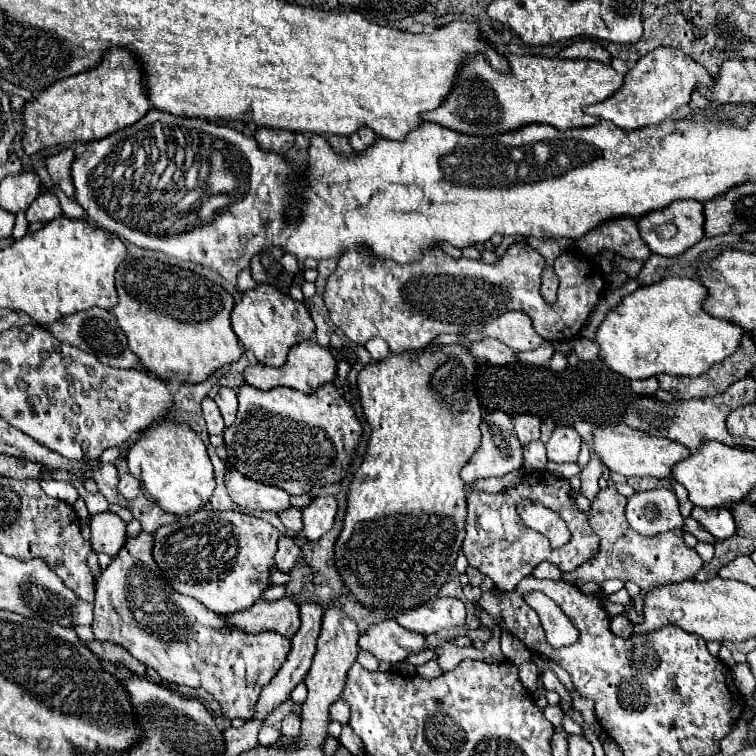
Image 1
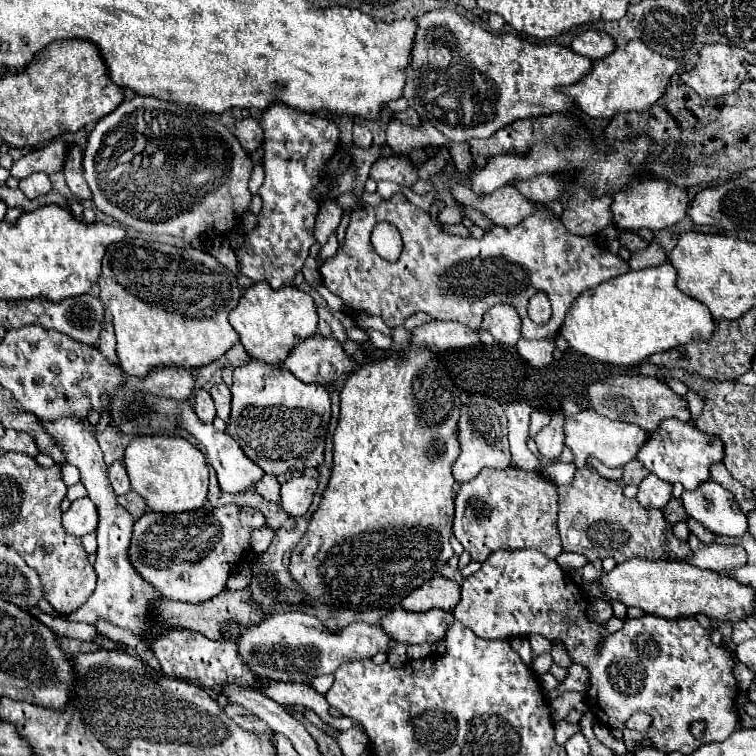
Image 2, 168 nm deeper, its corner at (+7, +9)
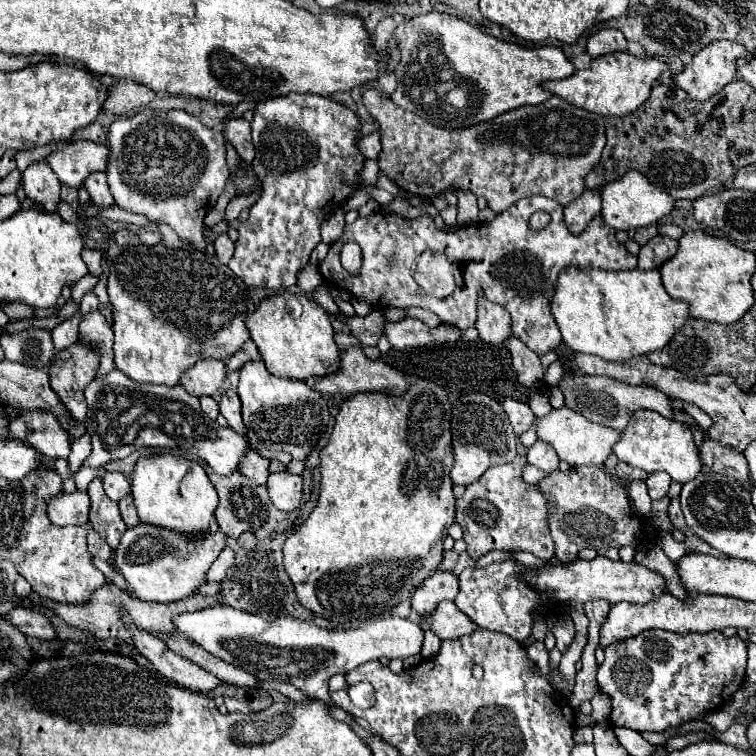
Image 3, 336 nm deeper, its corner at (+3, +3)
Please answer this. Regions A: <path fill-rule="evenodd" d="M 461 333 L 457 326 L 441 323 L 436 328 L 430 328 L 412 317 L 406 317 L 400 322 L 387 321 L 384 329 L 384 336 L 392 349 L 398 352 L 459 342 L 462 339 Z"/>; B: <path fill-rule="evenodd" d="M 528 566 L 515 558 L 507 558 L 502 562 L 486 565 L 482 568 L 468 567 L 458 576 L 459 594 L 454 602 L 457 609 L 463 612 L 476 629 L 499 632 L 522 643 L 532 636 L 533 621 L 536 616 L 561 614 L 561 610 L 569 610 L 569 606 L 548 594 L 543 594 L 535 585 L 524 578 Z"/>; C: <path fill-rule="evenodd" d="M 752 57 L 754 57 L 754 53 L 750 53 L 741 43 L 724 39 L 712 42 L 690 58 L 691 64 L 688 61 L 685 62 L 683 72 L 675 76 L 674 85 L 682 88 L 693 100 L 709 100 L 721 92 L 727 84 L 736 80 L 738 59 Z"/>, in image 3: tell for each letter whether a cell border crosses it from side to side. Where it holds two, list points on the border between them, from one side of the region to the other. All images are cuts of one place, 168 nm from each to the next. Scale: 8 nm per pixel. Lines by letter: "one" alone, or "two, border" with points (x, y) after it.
A: one
B: one
C: one

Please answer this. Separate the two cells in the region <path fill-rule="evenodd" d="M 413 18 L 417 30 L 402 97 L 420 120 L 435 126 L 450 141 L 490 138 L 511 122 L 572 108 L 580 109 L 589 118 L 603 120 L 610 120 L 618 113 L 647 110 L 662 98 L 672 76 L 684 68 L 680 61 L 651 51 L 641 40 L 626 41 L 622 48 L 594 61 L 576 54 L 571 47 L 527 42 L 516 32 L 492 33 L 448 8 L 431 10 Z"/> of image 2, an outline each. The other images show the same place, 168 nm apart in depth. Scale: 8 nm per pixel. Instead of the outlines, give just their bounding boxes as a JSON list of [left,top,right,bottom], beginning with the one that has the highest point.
[[402,8,594,142],[560,40,683,120]]

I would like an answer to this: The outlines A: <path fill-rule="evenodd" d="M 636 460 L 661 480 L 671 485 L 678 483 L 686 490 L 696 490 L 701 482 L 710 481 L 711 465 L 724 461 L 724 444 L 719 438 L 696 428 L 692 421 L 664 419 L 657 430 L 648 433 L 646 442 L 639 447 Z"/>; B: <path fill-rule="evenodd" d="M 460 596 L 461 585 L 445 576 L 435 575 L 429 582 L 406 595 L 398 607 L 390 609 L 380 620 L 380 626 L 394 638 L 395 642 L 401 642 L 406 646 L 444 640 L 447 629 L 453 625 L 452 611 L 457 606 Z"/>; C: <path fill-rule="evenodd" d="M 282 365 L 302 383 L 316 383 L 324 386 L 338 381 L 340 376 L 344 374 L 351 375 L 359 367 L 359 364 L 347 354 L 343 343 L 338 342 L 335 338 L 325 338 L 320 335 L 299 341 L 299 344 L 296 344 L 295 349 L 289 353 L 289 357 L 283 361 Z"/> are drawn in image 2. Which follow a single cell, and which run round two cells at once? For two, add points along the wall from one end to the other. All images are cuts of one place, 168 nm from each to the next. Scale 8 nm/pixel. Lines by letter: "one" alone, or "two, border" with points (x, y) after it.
A: one
B: two, border (399, 606), (414, 612), (423, 612), (429, 608), (442, 608), (451, 612)
C: one

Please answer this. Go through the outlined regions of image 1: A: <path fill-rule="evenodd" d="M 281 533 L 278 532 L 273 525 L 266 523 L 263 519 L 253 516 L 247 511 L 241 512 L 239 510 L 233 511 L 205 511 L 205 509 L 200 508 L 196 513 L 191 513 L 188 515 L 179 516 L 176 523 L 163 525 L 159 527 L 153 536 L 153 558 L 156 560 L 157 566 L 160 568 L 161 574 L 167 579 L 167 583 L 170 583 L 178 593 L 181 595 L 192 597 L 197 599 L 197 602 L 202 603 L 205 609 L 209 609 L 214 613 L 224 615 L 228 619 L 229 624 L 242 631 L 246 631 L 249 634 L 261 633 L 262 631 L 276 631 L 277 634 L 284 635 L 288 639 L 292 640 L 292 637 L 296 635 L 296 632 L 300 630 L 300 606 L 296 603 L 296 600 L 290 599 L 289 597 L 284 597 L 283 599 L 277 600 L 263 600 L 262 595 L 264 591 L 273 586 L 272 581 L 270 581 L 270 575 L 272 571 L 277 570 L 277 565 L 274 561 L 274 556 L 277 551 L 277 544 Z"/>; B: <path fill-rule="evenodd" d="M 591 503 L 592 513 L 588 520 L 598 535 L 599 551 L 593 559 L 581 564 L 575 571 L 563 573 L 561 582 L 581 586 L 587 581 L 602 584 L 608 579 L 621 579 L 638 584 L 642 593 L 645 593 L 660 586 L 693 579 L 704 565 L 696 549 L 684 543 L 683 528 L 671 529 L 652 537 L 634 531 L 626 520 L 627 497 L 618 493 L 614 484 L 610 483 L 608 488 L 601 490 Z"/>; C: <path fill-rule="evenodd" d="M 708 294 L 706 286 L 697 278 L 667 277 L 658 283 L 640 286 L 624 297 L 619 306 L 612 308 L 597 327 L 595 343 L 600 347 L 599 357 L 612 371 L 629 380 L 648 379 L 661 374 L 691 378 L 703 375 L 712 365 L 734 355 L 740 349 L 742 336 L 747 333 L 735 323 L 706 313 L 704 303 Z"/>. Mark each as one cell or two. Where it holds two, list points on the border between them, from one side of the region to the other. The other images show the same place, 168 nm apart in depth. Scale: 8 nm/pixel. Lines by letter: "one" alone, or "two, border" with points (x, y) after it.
A: two, border (262, 600), (260, 599), (246, 609), (236, 610), (225, 616)
B: one
C: one

